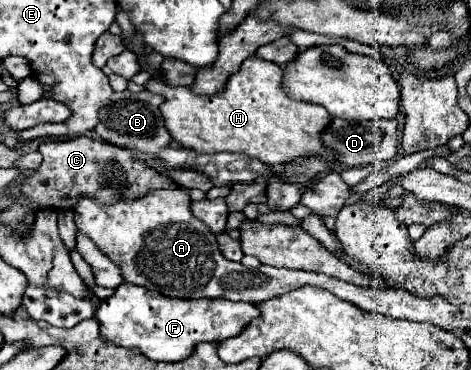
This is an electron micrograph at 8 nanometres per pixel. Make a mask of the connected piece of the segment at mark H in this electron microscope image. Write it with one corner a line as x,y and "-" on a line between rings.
259,56
243,60
237,74
229,76
225,88
217,94
193,94
189,86
169,86
159,72
153,72
145,90
165,96
161,114
169,134
195,152
217,154
235,152
261,160
267,166
283,166
301,156
323,156
327,162
335,162
331,152
325,152
319,134
329,124
329,112
323,106
291,100
283,90
283,68
273,62
265,62

